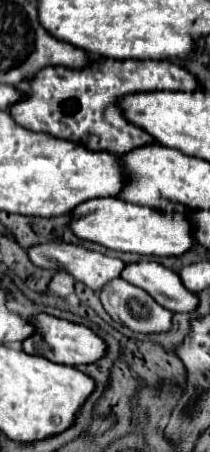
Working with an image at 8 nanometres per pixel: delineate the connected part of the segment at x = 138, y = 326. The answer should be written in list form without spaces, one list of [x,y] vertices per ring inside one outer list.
[[[124,279],[108,281],[100,291],[100,303],[114,321],[138,333],[168,331],[172,325],[172,311],[164,309],[146,291]]]

